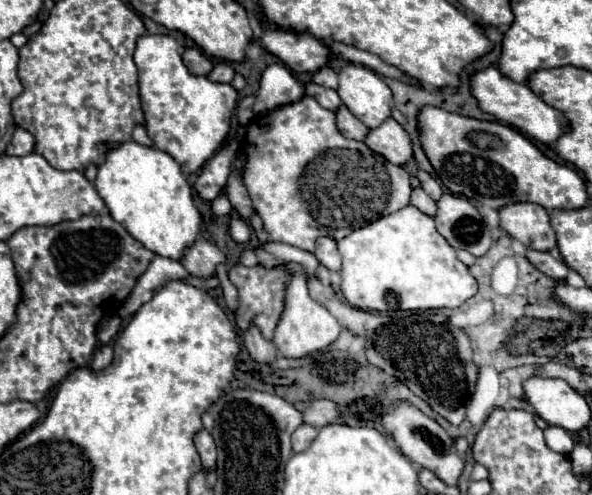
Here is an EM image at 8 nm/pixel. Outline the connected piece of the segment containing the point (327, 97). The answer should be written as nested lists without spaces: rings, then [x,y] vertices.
[[[307,83],[305,93],[315,97],[319,101],[319,105],[323,105],[329,111],[337,111],[339,105],[341,105],[341,99],[339,99],[337,91],[333,91],[333,89],[327,89],[327,87],[321,87],[321,85],[315,85],[315,83]]]

